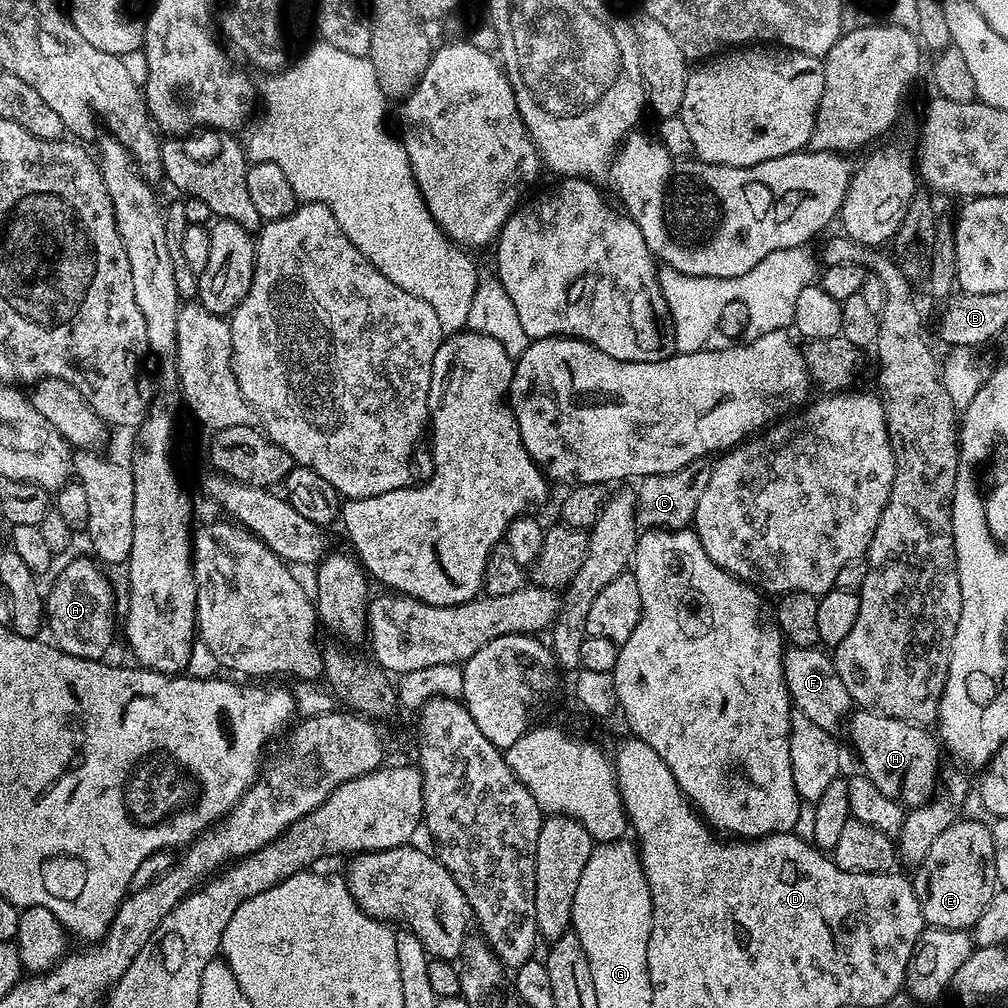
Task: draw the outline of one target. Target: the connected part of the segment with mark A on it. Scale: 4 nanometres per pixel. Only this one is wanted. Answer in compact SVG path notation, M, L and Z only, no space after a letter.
M89 557L86 558L76 558L70 561L57 576L50 592L48 593L47 591L45 597L46 628L47 631L50 630L54 634L55 637L53 637L53 639L56 647L61 648L64 653L70 654L72 657L86 658L87 660L98 660L105 657L106 654L104 653L107 652L108 646L114 638L114 592L109 580L102 572L104 570L93 559L90 559Z

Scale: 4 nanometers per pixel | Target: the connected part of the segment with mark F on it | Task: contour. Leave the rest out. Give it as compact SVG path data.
M789 647L784 654L784 685L788 687L788 697L792 699L795 711L800 712L810 722L822 726L822 730L833 734L845 727L846 721L853 711L850 690L846 690L842 678L838 678L833 657L828 656L819 647Z

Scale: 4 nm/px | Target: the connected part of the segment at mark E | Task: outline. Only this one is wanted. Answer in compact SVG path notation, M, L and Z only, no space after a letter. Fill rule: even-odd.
M957 819L930 846L926 858L911 877L912 889L924 915L925 925L950 930L971 930L990 906L990 898L998 891L994 870L994 838L992 829L980 820Z

